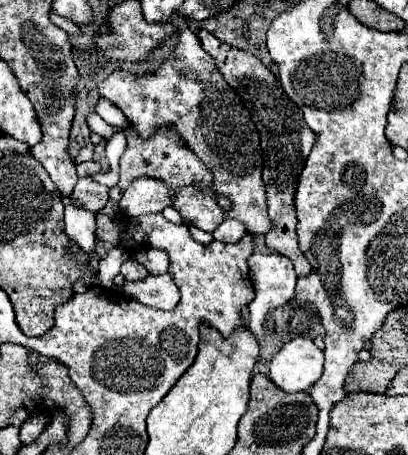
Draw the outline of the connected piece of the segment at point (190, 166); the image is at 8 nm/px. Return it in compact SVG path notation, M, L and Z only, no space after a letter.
M126 128L124 132L128 138L128 146L124 156L120 158L120 182L118 182L120 188L128 188L136 176L152 176L152 178L164 180L172 188L192 184L192 182L198 182L204 188L212 184L212 174L208 172L208 168L182 144L180 136L174 130L160 130L148 140L138 138L138 134L134 134L132 128Z

